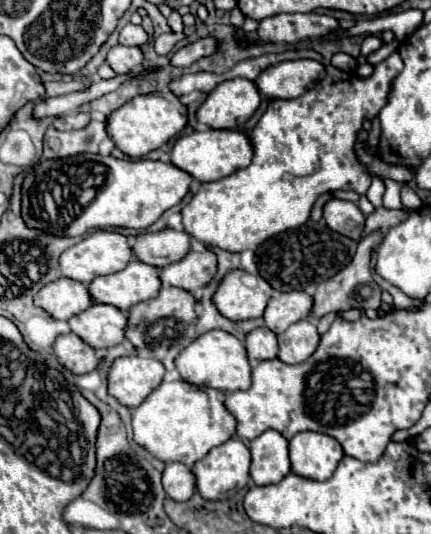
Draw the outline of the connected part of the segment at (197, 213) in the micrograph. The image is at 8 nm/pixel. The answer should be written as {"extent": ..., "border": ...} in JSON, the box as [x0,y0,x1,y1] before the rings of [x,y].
{"extent":[180,52,402,252],"border":[[[398,52],[390,54],[390,58],[374,66],[370,78],[358,78],[354,72],[326,66],[326,76],[296,100],[272,100],[254,130],[248,134],[252,144],[250,166],[236,170],[218,182],[200,184],[194,198],[180,212],[184,232],[212,248],[222,248],[228,252],[256,250],[258,244],[276,236],[276,232],[304,224],[304,220],[310,218],[312,204],[320,194],[334,190],[354,190],[356,194],[366,194],[372,176],[368,168],[356,158],[354,140],[358,130],[362,130],[362,120],[372,120],[378,116],[384,100],[388,98],[388,84],[392,84],[392,76],[398,76],[400,68],[402,58]]]}

